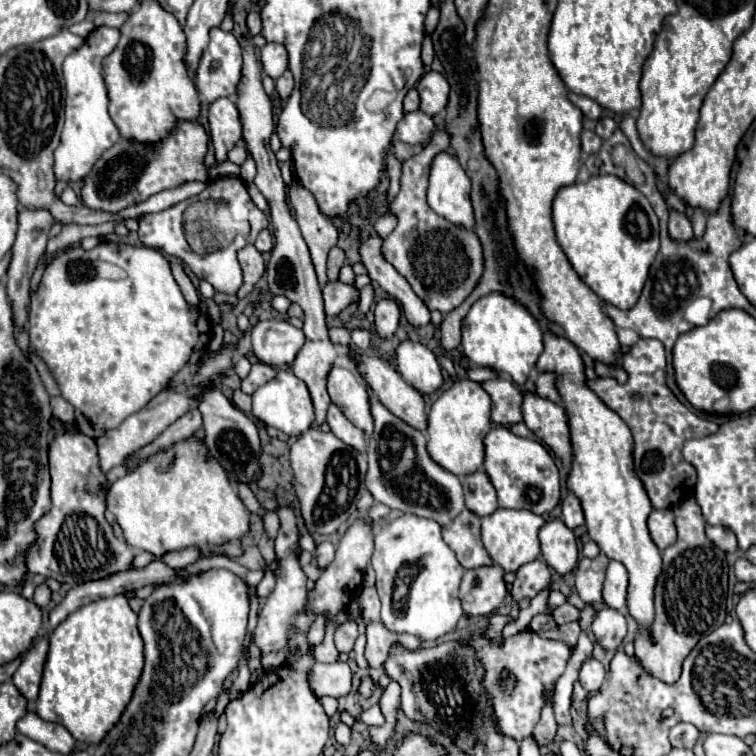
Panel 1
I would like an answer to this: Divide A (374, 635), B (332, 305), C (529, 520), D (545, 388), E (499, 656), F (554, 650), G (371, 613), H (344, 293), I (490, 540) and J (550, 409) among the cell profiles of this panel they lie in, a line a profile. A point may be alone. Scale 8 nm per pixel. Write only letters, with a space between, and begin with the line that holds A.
A
B H
C I
D
E F
G
J

